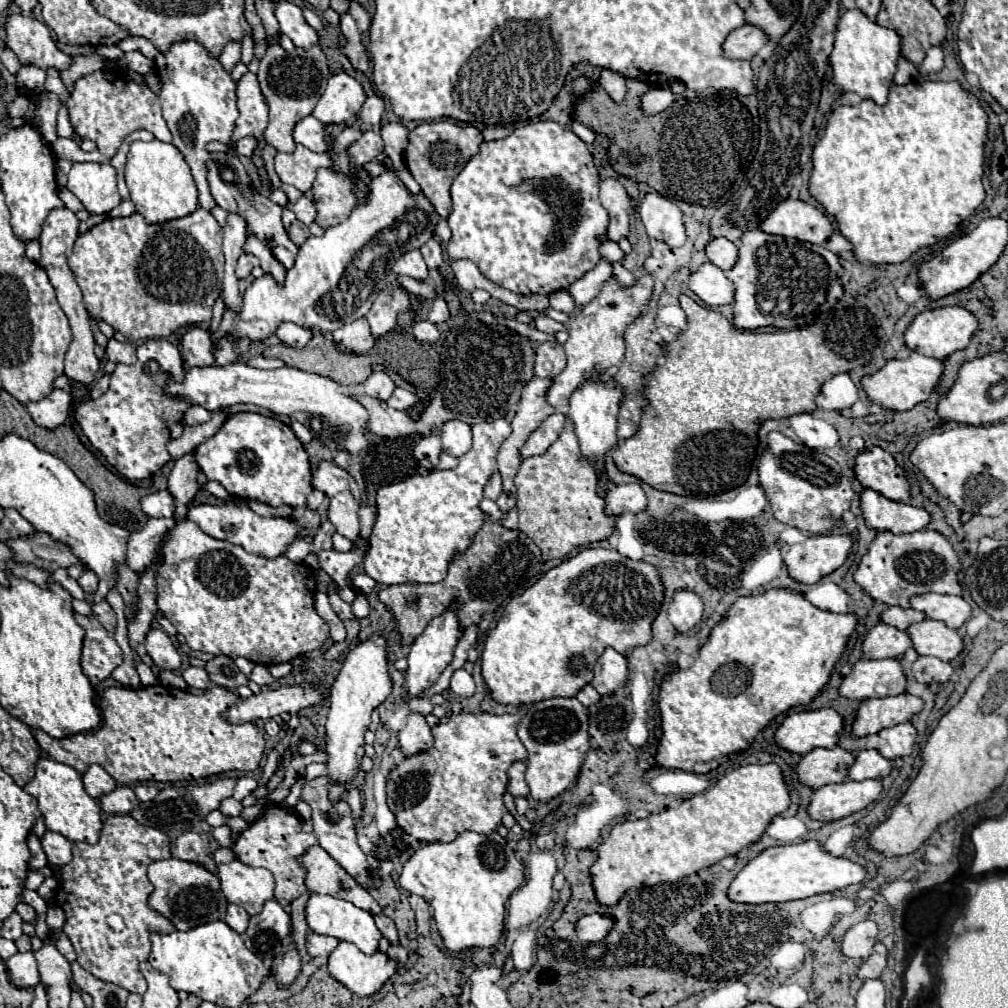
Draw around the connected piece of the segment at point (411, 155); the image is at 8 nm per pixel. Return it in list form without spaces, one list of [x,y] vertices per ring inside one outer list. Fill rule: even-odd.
[[[451,120],[423,122],[409,132],[405,164],[441,218],[447,218],[451,214],[449,188],[453,178],[463,170],[469,158],[479,152],[481,142],[483,142],[483,136],[475,126],[465,122],[451,122]]]

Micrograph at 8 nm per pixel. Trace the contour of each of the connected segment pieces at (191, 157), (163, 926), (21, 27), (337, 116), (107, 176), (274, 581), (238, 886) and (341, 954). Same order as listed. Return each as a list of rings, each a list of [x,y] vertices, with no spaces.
[[[197,40],[173,42],[165,54],[157,54],[155,74],[163,84],[159,100],[163,118],[173,134],[173,144],[191,166],[191,174],[199,190],[199,206],[211,210],[215,206],[215,200],[209,194],[205,180],[205,162],[209,160],[209,152],[205,150],[205,146],[213,140],[231,142],[235,120],[239,116],[235,80],[221,66],[219,58],[211,56],[209,50]]]
[[[115,814],[109,816],[103,824],[101,838],[97,844],[87,844],[87,842],[75,842],[73,844],[73,860],[65,866],[59,868],[57,876],[61,880],[59,890],[55,894],[55,902],[59,908],[65,912],[65,934],[73,942],[73,948],[77,952],[77,962],[97,976],[103,982],[113,982],[117,986],[123,986],[129,992],[145,994],[147,990],[147,980],[139,972],[139,962],[149,958],[151,950],[151,940],[149,936],[153,930],[165,930],[173,932],[175,926],[171,924],[169,918],[153,910],[147,900],[149,894],[153,892],[153,884],[147,878],[147,866],[151,862],[163,860],[171,856],[171,840],[167,834],[163,834],[157,828],[141,826],[137,820],[133,820],[129,814]]]
[[[13,14],[5,20],[5,46],[15,52],[15,56],[19,58],[19,62],[23,66],[37,66],[37,68],[43,68],[43,70],[55,66],[57,70],[63,70],[71,64],[71,58],[67,54],[63,54],[61,50],[57,50],[49,28],[43,22],[39,22],[37,18],[31,18],[31,16]]]
[[[345,72],[333,74],[329,78],[325,94],[319,98],[313,116],[323,124],[341,124],[353,116],[359,116],[367,94],[363,86]]]
[[[73,164],[67,188],[81,200],[89,214],[109,214],[121,204],[111,164]]]
[[[183,520],[173,528],[161,554],[163,562],[157,570],[157,606],[177,632],[185,636],[191,650],[225,654],[229,658],[243,656],[255,664],[267,666],[291,662],[297,656],[321,648],[329,638],[327,622],[315,612],[317,578],[311,568],[295,564],[285,556],[261,558],[249,554],[241,546],[207,536],[189,520]]]
[[[239,860],[219,864],[217,874],[225,898],[243,906],[251,916],[259,914],[263,904],[273,898],[273,874],[265,868],[253,868]]]
[[[339,942],[329,956],[329,974],[357,996],[375,994],[397,970],[387,952],[363,954],[353,942]]]

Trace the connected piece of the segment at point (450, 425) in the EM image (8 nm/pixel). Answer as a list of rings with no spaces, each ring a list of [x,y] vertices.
[[[449,420],[443,424],[443,450],[451,456],[461,456],[473,444],[471,426],[461,420]]]

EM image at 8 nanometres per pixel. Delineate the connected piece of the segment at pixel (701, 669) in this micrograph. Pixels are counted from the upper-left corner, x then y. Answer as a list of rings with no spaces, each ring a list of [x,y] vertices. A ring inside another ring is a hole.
[[[773,588],[773,590],[765,590],[761,594],[755,596],[745,596],[739,598],[737,602],[733,602],[733,606],[727,610],[727,614],[721,618],[721,622],[717,626],[713,626],[707,642],[697,650],[697,658],[693,662],[691,668],[687,670],[675,670],[673,674],[669,674],[667,680],[661,682],[661,692],[659,692],[659,710],[661,710],[661,728],[663,728],[663,736],[659,740],[657,752],[653,756],[655,764],[661,768],[679,768],[685,772],[695,772],[695,774],[707,774],[711,770],[715,770],[719,764],[723,764],[729,756],[749,748],[749,744],[753,742],[753,738],[757,736],[757,732],[761,732],[765,726],[769,726],[769,722],[773,718],[777,718],[779,714],[787,712],[793,706],[803,706],[809,704],[819,690],[829,682],[829,674],[835,666],[835,662],[841,658],[847,638],[849,634],[855,630],[857,626],[857,618],[855,614],[833,614],[833,612],[825,612],[819,610],[815,606],[811,606],[801,594],[791,594],[783,588]]]

